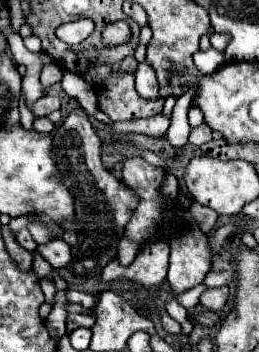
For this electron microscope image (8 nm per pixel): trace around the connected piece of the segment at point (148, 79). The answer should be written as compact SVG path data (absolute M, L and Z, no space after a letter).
M147 61L141 63L137 73L135 73L135 89L143 99L149 99L149 101L159 101L161 99L155 71Z

